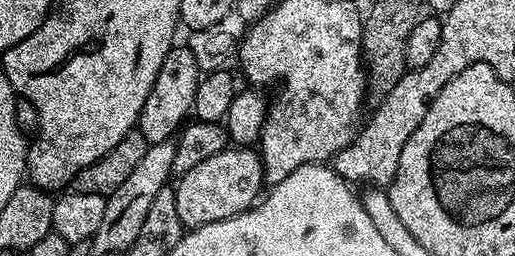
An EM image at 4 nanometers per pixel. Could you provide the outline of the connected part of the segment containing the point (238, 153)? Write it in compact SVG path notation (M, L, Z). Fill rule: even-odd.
M227 148L216 152L216 156L208 156L208 160L196 164L196 168L188 168L188 172L184 172L177 181L174 186L176 212L180 215L183 227L212 224L216 220L243 214L259 201L264 190L262 156L254 148Z

